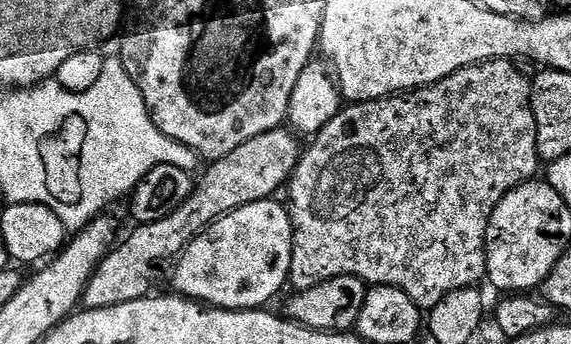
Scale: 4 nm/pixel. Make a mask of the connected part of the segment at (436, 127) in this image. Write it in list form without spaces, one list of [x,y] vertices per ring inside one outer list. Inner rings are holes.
[[[495,58],[493,61],[480,62],[477,65],[464,67],[460,71],[456,71],[454,74],[448,76],[446,79],[440,80],[438,83],[429,86],[428,88],[419,89],[415,91],[406,92],[392,92],[390,95],[390,126],[386,126],[386,122],[383,122],[381,118],[374,121],[374,126],[359,126],[357,123],[356,131],[349,131],[346,134],[345,129],[336,128],[337,125],[331,124],[313,139],[314,144],[310,149],[305,151],[305,156],[311,161],[316,162],[322,169],[321,173],[314,174],[314,170],[306,170],[306,166],[302,167],[302,182],[298,182],[298,190],[288,190],[288,194],[298,194],[298,210],[294,210],[294,217],[291,219],[294,224],[294,242],[293,242],[293,261],[291,262],[291,277],[296,280],[300,280],[303,277],[306,278],[318,278],[320,280],[331,280],[338,275],[354,275],[358,279],[362,279],[366,284],[385,284],[388,286],[398,286],[410,297],[410,301],[414,301],[418,298],[418,301],[414,304],[416,306],[419,302],[434,302],[434,298],[438,298],[438,294],[442,294],[442,290],[448,290],[452,294],[454,292],[450,289],[450,286],[455,286],[457,291],[461,291],[462,288],[458,282],[465,282],[466,278],[474,278],[474,270],[486,270],[486,235],[482,233],[482,230],[488,232],[490,227],[490,217],[494,209],[500,204],[498,194],[504,196],[502,190],[508,193],[506,186],[512,187],[513,190],[517,186],[521,186],[518,178],[523,178],[525,182],[531,181],[527,178],[526,174],[529,174],[531,178],[534,178],[530,170],[533,170],[537,175],[540,170],[540,159],[538,156],[538,137],[536,136],[536,116],[532,112],[532,100],[530,99],[530,92],[532,89],[532,82],[529,77],[525,78],[520,71],[514,67],[515,63],[509,58]],[[371,154],[374,157],[374,174],[362,174],[362,167],[370,166],[370,162],[366,162],[366,156]]]

